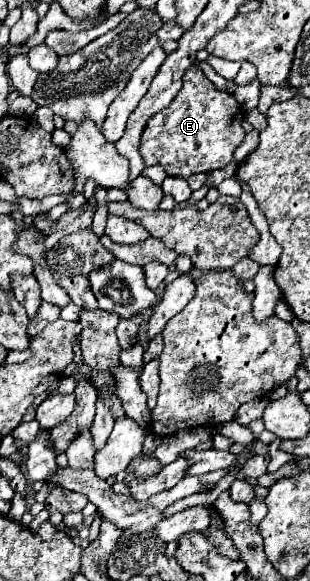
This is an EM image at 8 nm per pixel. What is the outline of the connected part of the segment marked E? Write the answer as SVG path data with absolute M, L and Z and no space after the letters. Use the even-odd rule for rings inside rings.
M191 65L183 75L183 87L173 103L147 121L141 133L139 153L145 165L163 165L167 175L173 177L187 179L193 173L211 173L235 161L233 153L247 135L241 123L243 111L235 97L227 91L219 91L201 69Z

